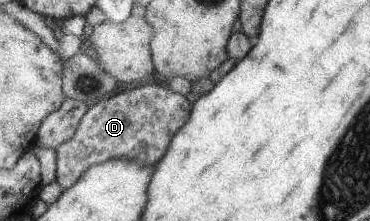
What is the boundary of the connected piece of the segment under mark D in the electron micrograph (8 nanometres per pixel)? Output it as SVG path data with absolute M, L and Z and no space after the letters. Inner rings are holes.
M156 83L122 90L110 98L92 102L78 121L72 138L54 148L55 181L62 190L66 190L88 168L118 158L153 166L169 150L169 144L182 124L186 124L190 107L186 97Z

